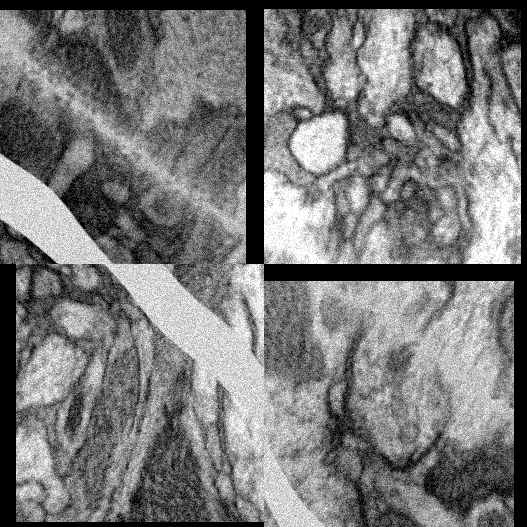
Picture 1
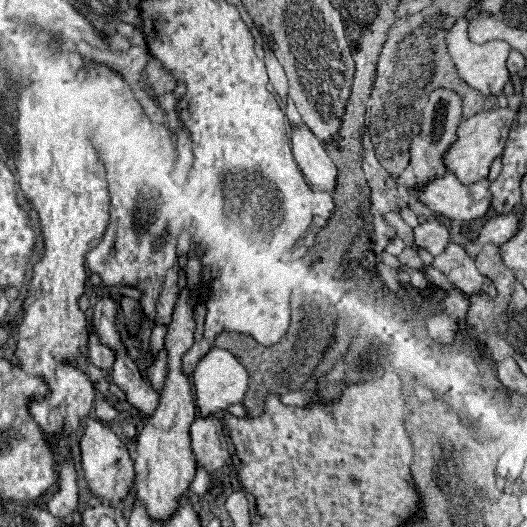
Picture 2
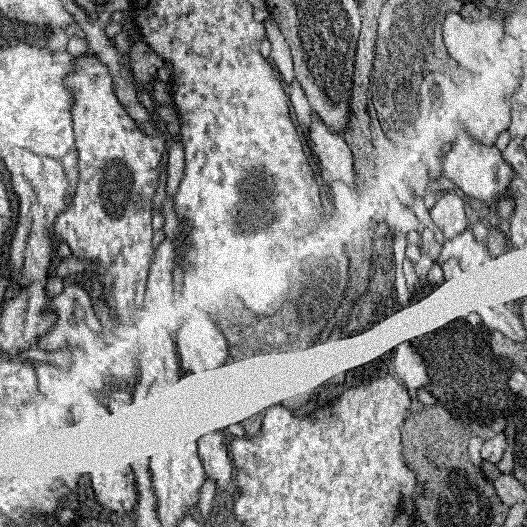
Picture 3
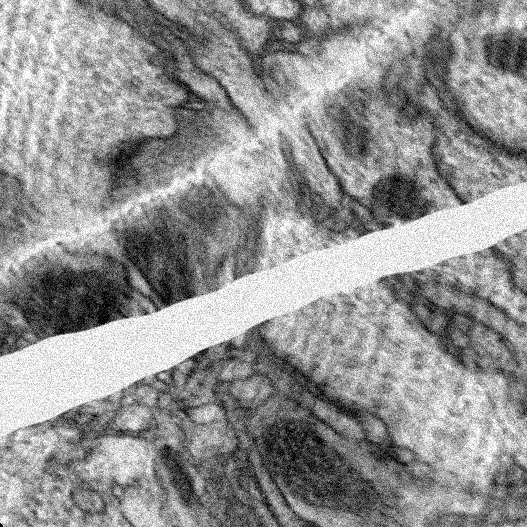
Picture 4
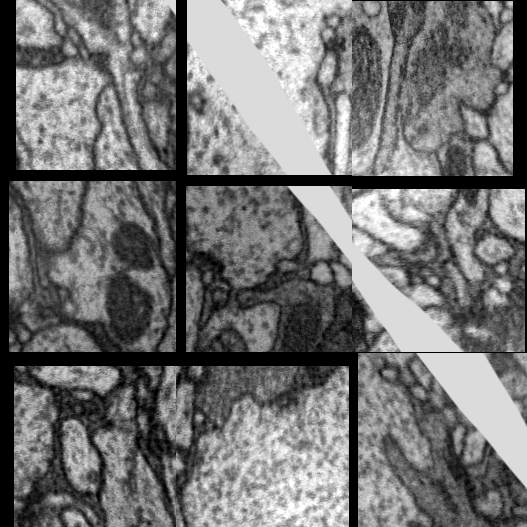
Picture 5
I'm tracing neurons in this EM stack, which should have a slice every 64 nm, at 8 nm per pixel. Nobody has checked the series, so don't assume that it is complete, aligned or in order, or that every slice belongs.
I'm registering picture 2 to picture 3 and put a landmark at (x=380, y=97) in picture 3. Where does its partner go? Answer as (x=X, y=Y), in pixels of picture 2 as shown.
(x=379, y=126)

